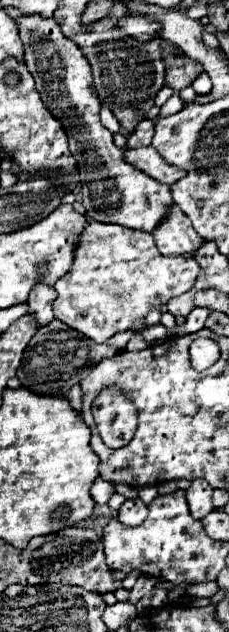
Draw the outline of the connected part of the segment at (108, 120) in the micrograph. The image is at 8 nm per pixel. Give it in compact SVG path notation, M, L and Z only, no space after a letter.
M102 108L102 110L100 110L100 118L102 118L102 124L104 124L110 132L118 132L120 124L118 124L118 120L114 118L114 114L112 114L108 108Z

